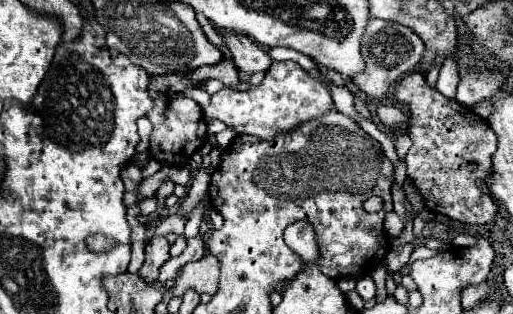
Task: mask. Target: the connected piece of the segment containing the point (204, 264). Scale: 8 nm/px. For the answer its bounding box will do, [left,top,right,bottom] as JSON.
[172,254,220,297]

